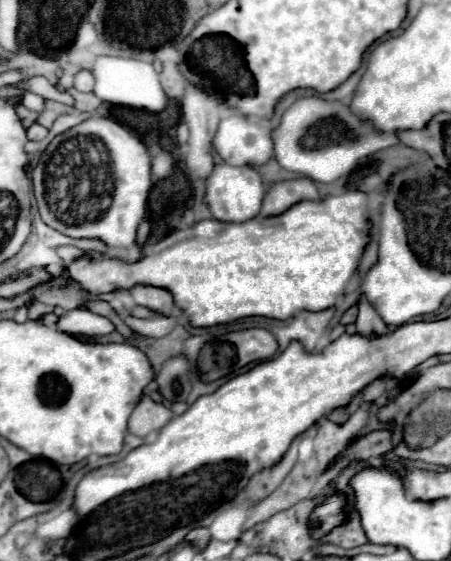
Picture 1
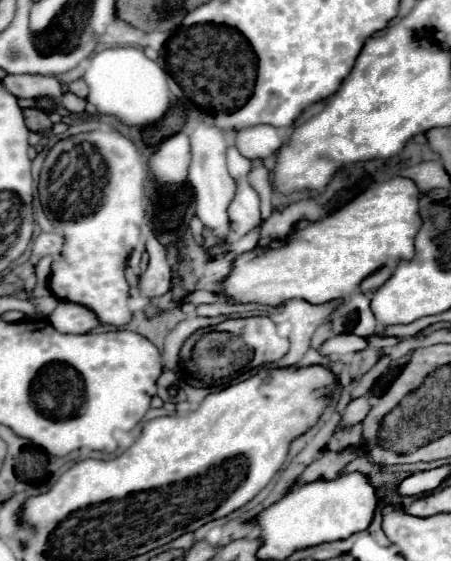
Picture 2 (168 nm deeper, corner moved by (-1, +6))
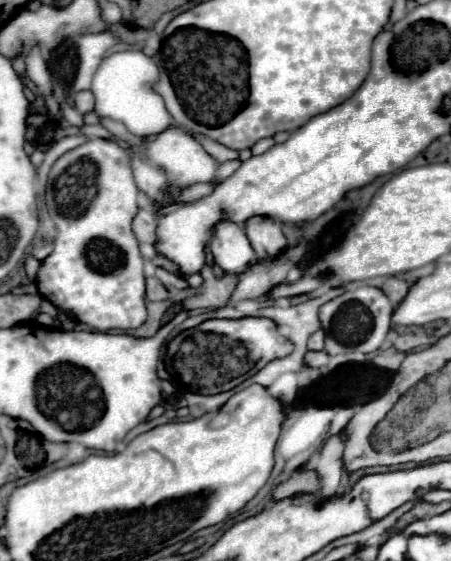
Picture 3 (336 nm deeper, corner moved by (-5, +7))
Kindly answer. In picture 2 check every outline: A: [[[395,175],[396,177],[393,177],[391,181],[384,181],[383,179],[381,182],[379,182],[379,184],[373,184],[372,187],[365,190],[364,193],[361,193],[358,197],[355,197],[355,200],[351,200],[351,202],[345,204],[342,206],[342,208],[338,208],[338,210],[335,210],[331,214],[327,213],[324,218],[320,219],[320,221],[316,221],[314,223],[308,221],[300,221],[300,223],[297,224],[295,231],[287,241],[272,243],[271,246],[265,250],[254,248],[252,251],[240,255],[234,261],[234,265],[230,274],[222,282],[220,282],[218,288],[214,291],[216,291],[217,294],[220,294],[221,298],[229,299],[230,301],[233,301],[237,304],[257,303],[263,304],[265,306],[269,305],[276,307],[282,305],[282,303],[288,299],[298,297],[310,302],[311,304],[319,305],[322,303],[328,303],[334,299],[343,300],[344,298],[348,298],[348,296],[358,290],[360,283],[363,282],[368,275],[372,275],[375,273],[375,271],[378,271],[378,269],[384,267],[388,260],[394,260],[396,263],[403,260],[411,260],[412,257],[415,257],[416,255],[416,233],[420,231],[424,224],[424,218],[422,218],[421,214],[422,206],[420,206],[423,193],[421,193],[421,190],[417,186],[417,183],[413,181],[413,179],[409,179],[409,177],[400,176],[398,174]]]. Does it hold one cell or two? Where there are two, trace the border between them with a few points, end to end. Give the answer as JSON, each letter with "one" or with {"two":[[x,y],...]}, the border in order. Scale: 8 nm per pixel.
{"A":"one"}

